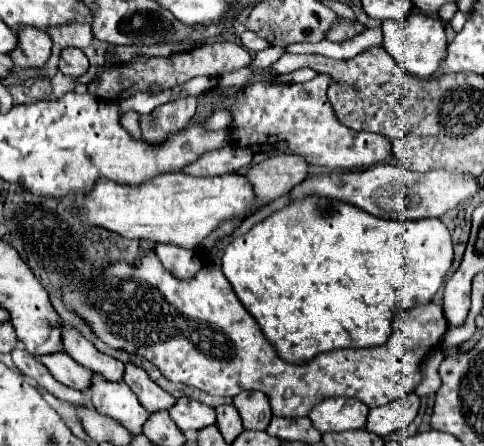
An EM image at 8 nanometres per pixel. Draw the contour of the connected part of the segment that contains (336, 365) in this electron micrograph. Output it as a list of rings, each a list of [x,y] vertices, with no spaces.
[[[147,252],[139,266],[125,262],[105,264],[101,272],[93,272],[89,280],[71,280],[61,288],[61,300],[67,310],[85,320],[93,334],[103,340],[109,348],[125,350],[127,354],[137,354],[155,364],[161,374],[185,386],[199,388],[211,396],[237,396],[243,390],[259,390],[269,398],[273,416],[307,416],[309,410],[323,398],[345,396],[363,400],[369,408],[389,404],[411,394],[421,382],[423,360],[439,348],[441,336],[449,328],[443,308],[435,302],[409,308],[395,316],[395,330],[391,338],[377,348],[339,348],[325,354],[317,354],[309,364],[289,364],[285,362],[271,342],[263,336],[255,318],[243,308],[237,294],[233,292],[229,280],[223,276],[221,268],[201,268],[197,276],[189,280],[177,280],[171,272],[163,268],[155,252]]]

